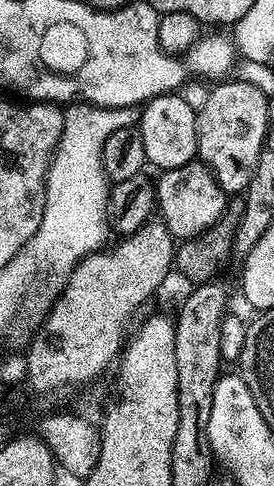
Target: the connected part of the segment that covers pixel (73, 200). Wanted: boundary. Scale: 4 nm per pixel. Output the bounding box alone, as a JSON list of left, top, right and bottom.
[42,101,140,255]

